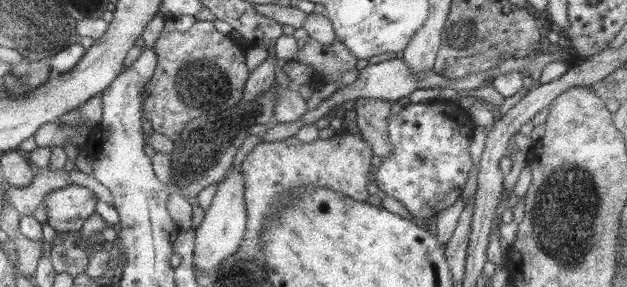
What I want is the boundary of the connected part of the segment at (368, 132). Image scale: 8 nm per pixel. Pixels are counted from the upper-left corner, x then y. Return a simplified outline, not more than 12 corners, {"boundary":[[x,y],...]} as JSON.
{"boundary":[[357,98],[360,135],[377,157],[393,154],[391,101]]}

